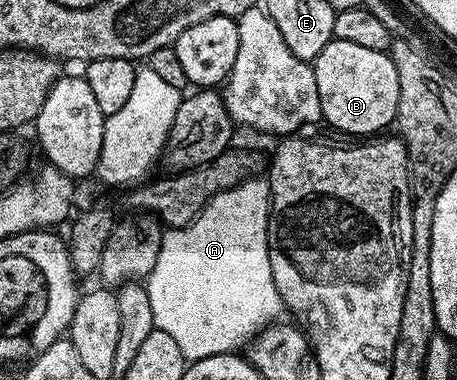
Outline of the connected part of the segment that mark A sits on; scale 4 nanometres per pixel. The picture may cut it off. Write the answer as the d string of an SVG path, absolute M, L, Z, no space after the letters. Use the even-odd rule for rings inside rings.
M250 178L210 198L205 209L186 228L170 228L162 235L159 262L147 277L153 326L171 334L186 361L202 360L220 352L233 352L283 312L281 295L271 274L269 257L269 182Z

